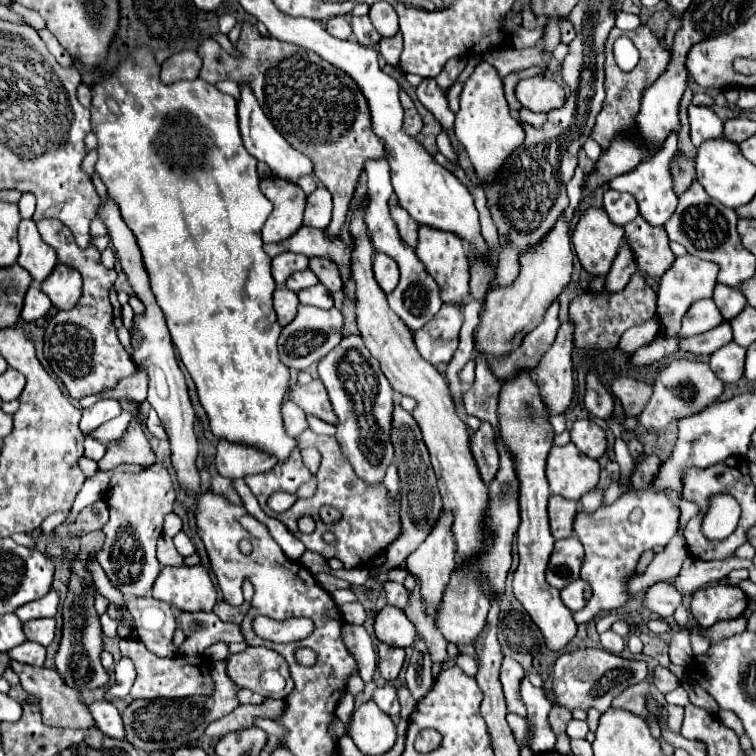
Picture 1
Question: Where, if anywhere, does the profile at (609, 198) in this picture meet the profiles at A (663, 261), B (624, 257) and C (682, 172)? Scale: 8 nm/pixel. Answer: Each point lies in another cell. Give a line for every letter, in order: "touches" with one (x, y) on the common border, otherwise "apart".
A: touches (631, 220)
B: apart
C: apart

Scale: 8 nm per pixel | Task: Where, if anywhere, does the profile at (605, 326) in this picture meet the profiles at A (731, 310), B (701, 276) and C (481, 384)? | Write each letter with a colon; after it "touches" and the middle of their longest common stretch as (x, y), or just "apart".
A: apart
B: touches (656, 300)
C: apart

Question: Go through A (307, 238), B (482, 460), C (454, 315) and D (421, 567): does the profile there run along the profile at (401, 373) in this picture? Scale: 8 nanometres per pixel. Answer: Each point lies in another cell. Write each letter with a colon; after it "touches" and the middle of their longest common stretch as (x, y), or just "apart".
A: touches (351, 273)
B: touches (475, 462)
C: touches (419, 352)
D: touches (452, 529)

